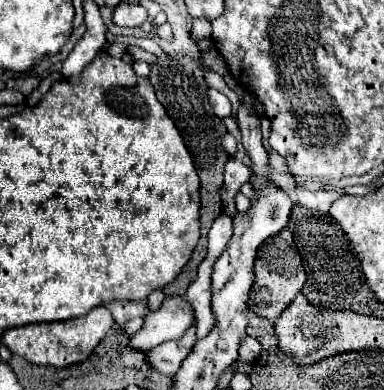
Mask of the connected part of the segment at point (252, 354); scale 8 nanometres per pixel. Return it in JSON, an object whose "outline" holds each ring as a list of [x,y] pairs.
{"outline":[[[246,336],[246,338],[242,338],[242,344],[240,344],[240,348],[238,348],[238,352],[240,352],[240,360],[246,360],[246,362],[254,362],[258,356],[260,356],[260,342],[256,340],[256,338],[252,338],[252,336]]]}

